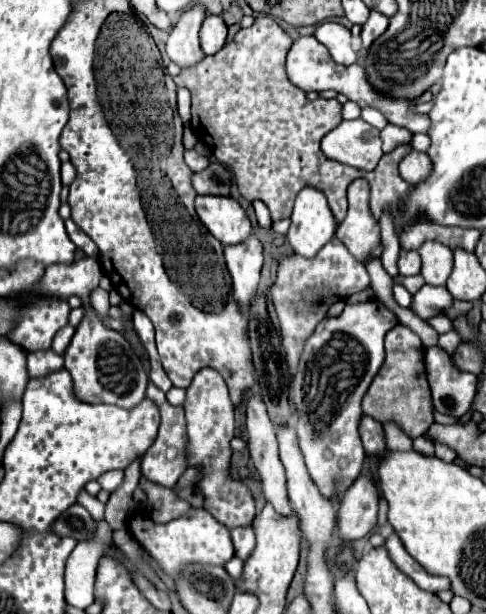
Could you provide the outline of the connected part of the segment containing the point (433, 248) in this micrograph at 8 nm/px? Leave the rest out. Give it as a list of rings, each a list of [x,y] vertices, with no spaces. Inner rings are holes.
[[[426,241],[418,249],[422,257],[422,271],[420,275],[428,285],[444,285],[452,271],[452,251],[438,243],[438,241]]]

